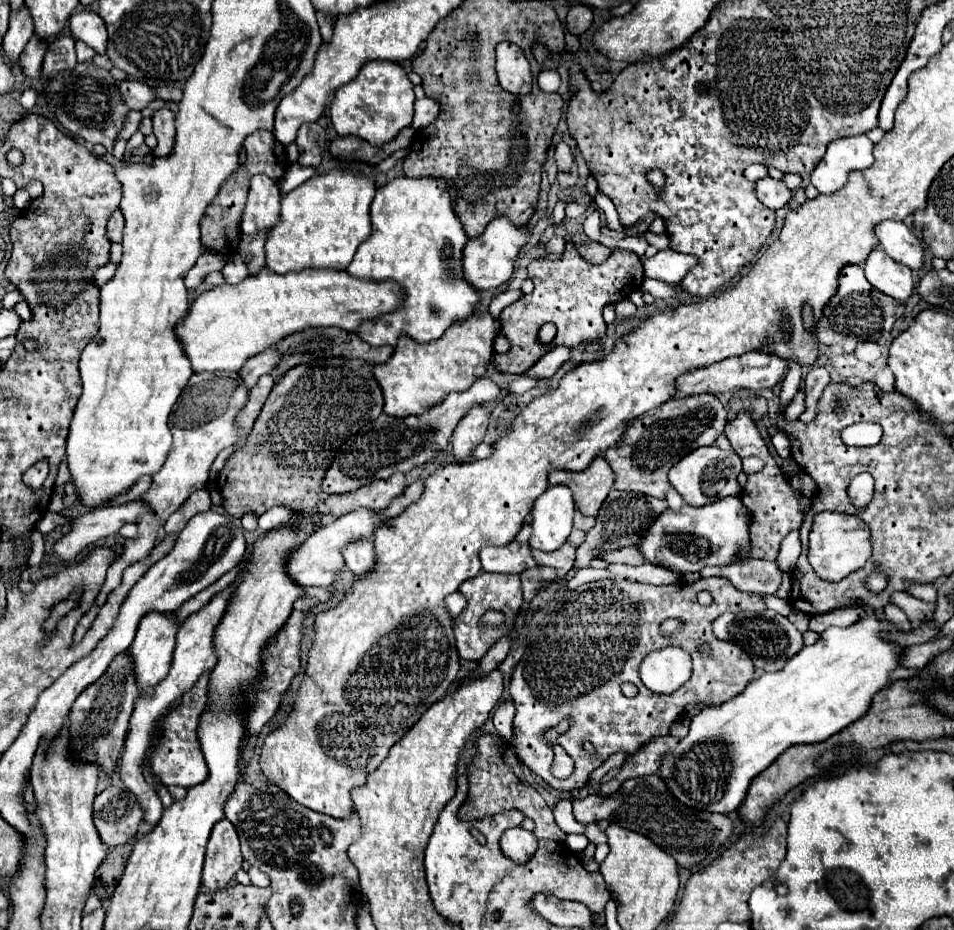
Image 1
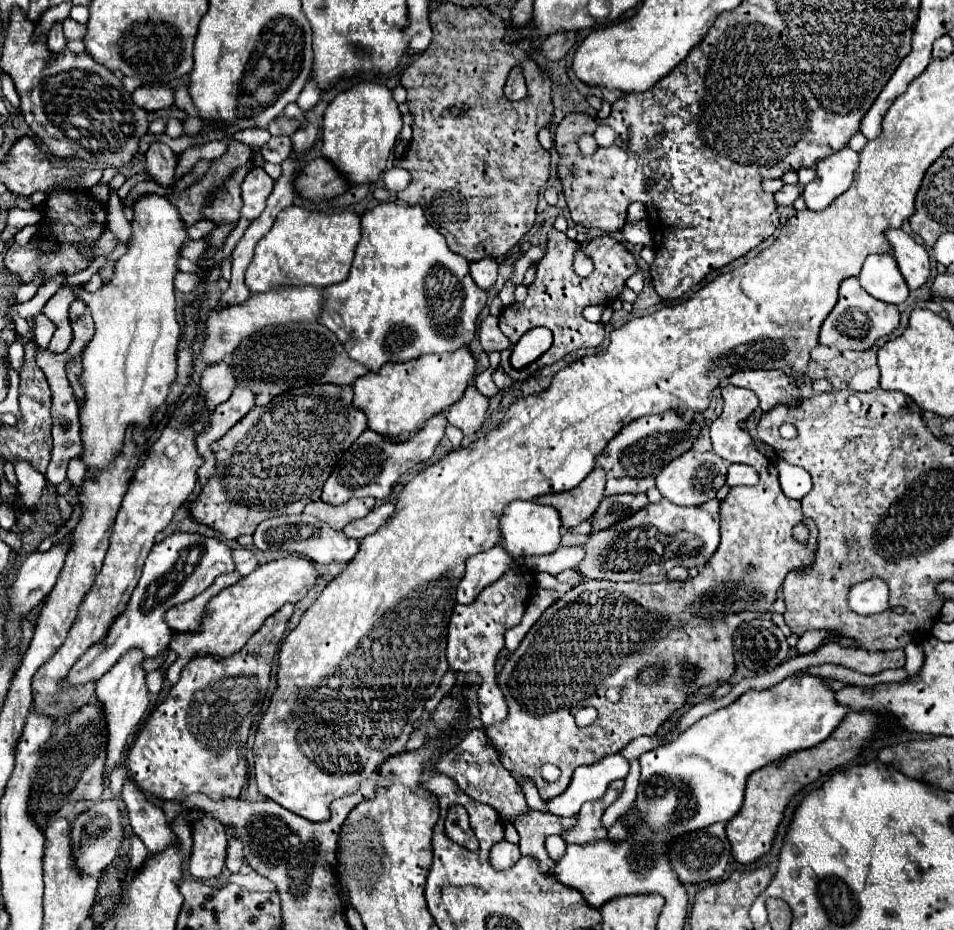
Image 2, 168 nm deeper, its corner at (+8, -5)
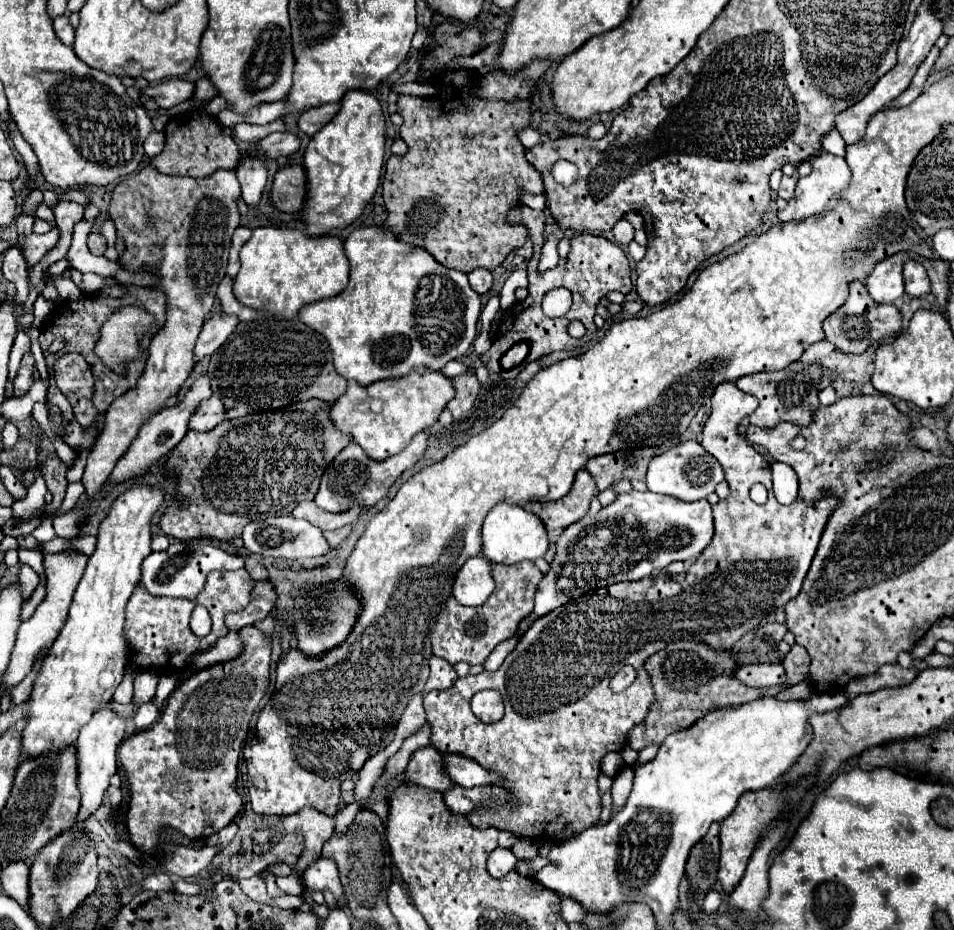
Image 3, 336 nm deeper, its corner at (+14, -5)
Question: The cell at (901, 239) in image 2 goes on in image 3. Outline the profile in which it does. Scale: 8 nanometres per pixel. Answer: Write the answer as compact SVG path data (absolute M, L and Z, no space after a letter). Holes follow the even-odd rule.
M908 258L904 262L904 284L910 296L924 296L930 292L930 280L926 268L918 260Z

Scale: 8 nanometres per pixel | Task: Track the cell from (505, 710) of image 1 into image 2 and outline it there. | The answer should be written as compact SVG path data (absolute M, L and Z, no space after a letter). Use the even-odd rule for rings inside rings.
M524 566L510 568L496 584L490 584L484 588L484 592L478 596L478 600L470 606L456 604L450 626L448 626L448 646L446 646L446 658L448 664L458 672L478 672L482 676L482 686L478 690L478 706L480 706L480 720L484 726L502 722L508 714L506 700L496 684L496 672L494 662L500 650L504 648L504 632L516 624L520 624L524 610L528 606L528 598L532 594L534 574L526 570Z

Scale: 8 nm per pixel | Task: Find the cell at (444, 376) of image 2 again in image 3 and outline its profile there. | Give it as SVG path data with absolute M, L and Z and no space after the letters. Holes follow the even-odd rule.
M410 372L398 380L380 380L370 386L348 382L348 390L334 402L330 418L338 430L352 434L372 460L384 460L402 452L420 430L430 428L446 404L454 398L452 378L442 372Z

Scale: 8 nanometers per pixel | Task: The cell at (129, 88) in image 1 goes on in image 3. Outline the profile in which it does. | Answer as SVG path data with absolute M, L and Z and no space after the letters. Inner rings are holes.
M166 80L156 86L148 86L142 90L142 96L152 98L160 108L172 108L174 104L186 102L192 98L194 84L184 80Z

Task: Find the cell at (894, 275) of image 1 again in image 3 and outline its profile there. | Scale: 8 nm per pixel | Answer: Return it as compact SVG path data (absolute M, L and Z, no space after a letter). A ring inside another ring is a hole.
M904 254L890 256L888 260L880 260L864 280L866 290L878 304L892 304L896 298L904 296L904 282L902 282L902 264Z

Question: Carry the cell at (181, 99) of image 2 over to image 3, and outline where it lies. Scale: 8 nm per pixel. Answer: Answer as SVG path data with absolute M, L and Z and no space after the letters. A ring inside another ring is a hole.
M200 78L200 80L194 84L194 96L192 96L192 100L200 102L200 100L210 100L210 98L214 98L214 96L216 96L216 90L214 90L214 86L210 84L208 78Z

